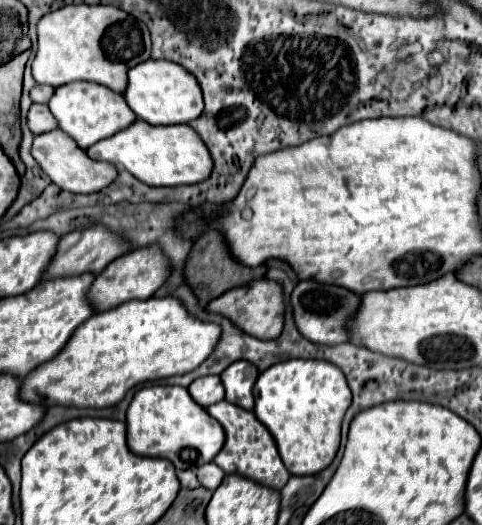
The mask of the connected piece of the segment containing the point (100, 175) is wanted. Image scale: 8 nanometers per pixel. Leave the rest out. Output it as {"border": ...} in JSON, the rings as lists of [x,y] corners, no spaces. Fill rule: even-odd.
{"border":[[[52,129],[48,133],[36,135],[32,143],[32,157],[38,161],[40,169],[50,177],[54,185],[70,193],[96,193],[108,187],[116,179],[116,169],[104,161],[92,161],[64,131]]]}

